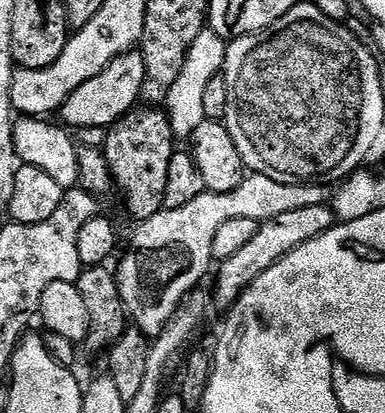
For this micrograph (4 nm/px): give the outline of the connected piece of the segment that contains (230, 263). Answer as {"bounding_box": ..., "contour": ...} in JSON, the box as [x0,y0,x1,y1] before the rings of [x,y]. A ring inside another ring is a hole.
{"bounding_box":[213,202,337,309],"contour":[[[326,202],[317,205],[309,205],[301,209],[289,209],[285,213],[277,213],[277,217],[272,219],[264,219],[260,222],[257,233],[254,234],[242,249],[237,253],[233,253],[233,257],[222,260],[218,264],[215,275],[215,295],[213,291],[213,303],[222,309],[230,309],[241,297],[241,293],[257,277],[261,277],[261,273],[265,273],[265,269],[269,269],[283,255],[288,255],[293,249],[297,249],[305,241],[309,241],[313,237],[317,237],[321,233],[325,233],[329,228],[334,227],[337,218]]]}

